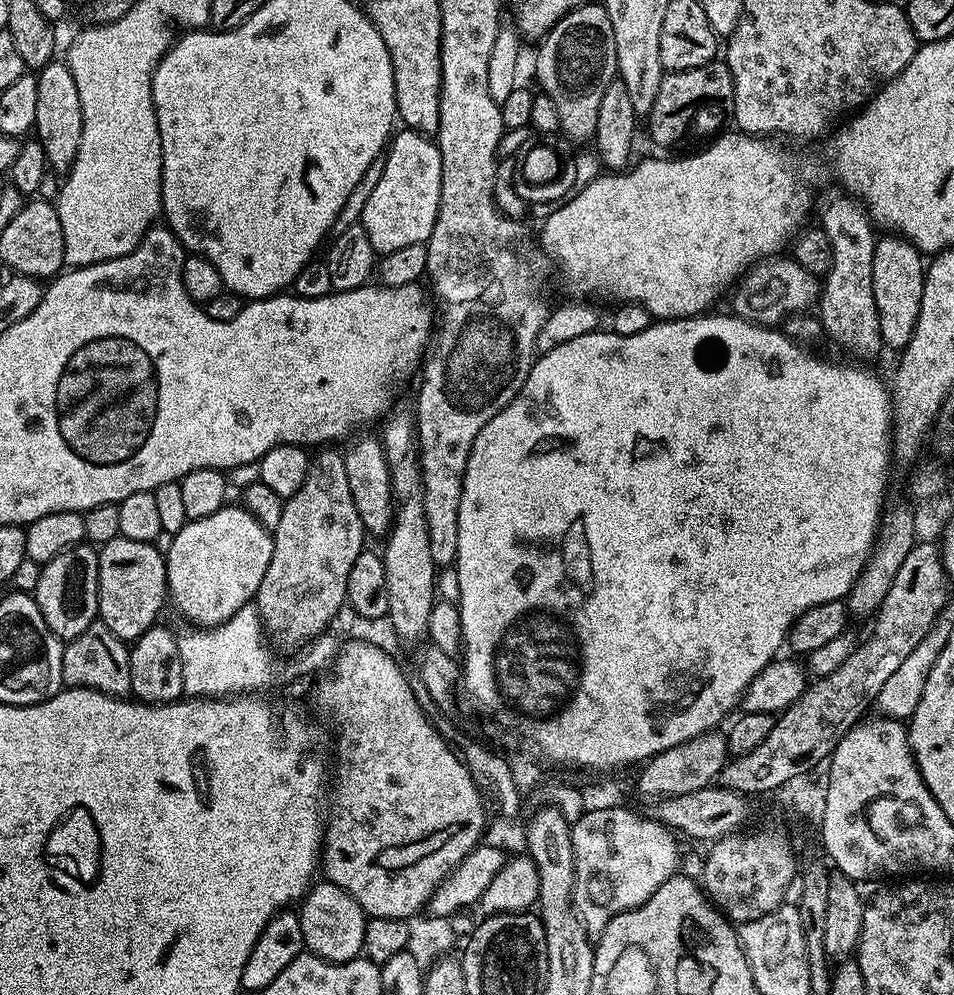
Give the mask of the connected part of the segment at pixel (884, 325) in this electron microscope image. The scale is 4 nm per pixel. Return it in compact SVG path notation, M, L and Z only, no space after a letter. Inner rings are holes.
M884 234L876 241L874 250L874 306L878 306L878 326L885 345L902 350L914 334L914 322L918 322L918 306L922 306L922 290L926 271L925 257L909 240L895 234Z

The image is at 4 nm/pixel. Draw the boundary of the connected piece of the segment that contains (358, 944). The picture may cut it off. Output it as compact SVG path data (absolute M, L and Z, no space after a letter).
M327 882L313 883L298 908L302 938L307 951L313 956L341 964L357 959L364 950L365 914L362 906L346 890Z

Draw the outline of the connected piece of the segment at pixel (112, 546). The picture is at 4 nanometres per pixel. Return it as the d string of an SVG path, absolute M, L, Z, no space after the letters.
M120 535L98 548L98 620L106 625L116 637L131 642L141 636L146 629L161 619L160 611L168 594L168 566L165 553L157 550L155 543L135 540Z

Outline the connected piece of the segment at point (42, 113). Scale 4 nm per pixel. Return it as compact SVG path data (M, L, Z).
M60 58L39 69L36 81L38 107L34 113L34 139L42 146L49 169L66 174L74 166L74 158L78 158L78 142L82 142L82 101L78 98L78 86L67 63Z

